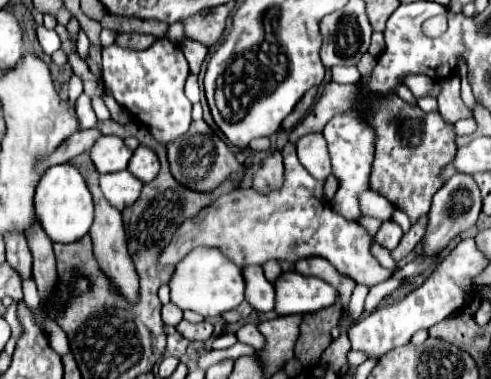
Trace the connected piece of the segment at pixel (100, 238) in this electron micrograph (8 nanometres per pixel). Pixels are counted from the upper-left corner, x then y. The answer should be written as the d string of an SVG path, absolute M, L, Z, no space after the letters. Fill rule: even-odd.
M90 165L90 169L86 171L86 183L90 187L90 193L94 197L94 207L96 207L96 217L94 217L94 223L90 227L94 253L96 253L96 259L100 263L102 271L110 277L110 281L116 285L116 289L126 299L136 301L136 297L138 297L138 275L136 275L134 263L132 263L128 249L126 249L126 233L124 233L124 225L122 225L122 211L108 203L108 199L104 197L102 189L98 185L98 179L100 179L100 173L94 169L94 165Z

